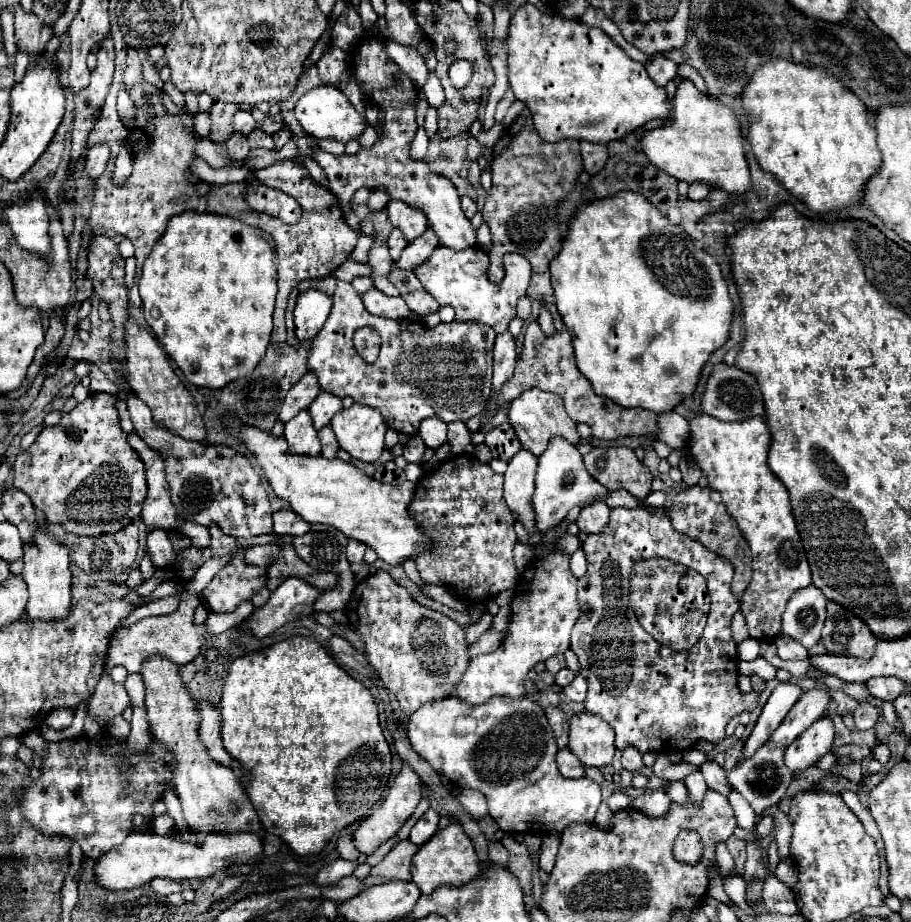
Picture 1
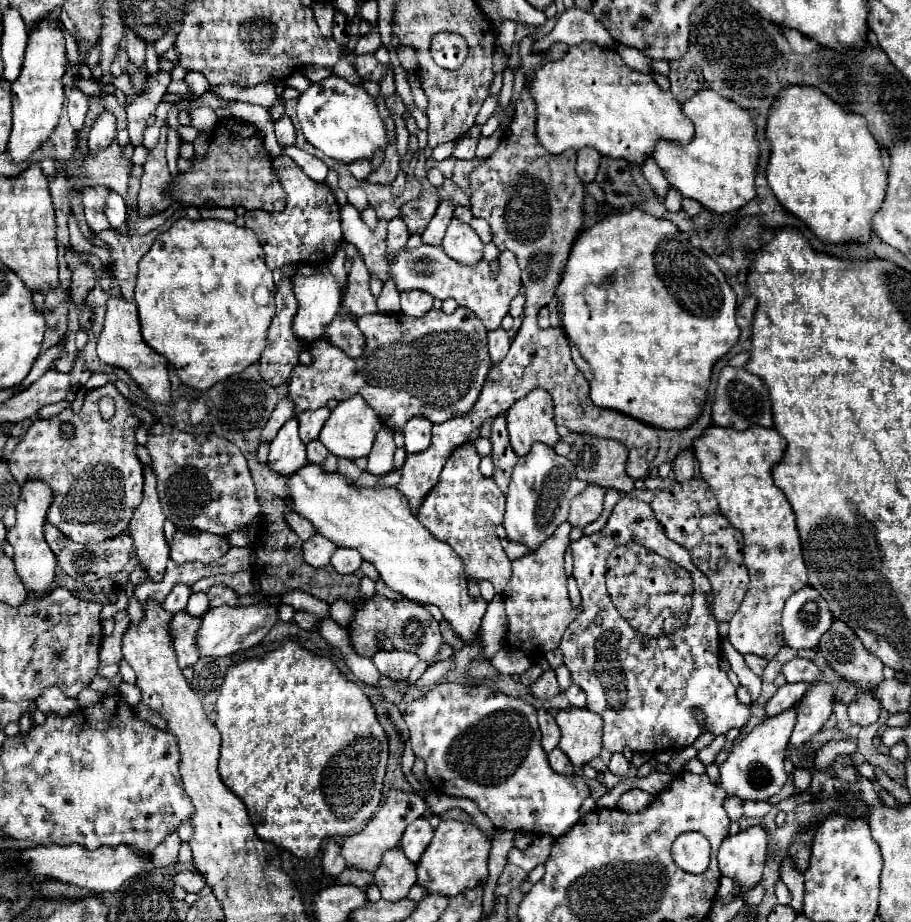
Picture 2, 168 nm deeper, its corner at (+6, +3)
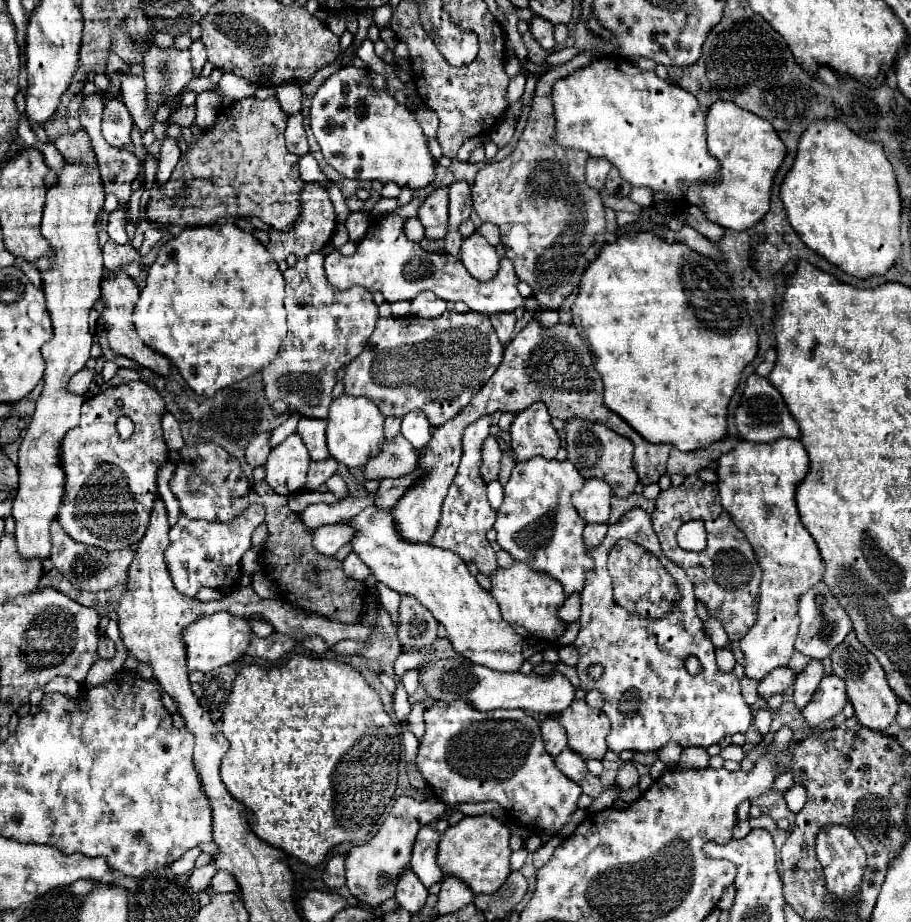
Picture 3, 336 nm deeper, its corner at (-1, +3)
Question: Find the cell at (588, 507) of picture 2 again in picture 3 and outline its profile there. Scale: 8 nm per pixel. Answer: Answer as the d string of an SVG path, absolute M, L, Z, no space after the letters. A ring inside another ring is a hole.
M599 478L585 480L585 486L571 496L571 502L581 518L589 524L605 524L609 518L609 504L611 504L611 486Z

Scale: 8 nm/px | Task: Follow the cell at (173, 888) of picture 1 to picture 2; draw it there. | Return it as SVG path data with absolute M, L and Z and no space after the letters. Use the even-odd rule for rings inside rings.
M190 870L178 872L178 874L174 876L174 884L182 886L182 888L188 890L188 892L200 892L200 890L206 886L204 878L202 878L198 872L190 872Z

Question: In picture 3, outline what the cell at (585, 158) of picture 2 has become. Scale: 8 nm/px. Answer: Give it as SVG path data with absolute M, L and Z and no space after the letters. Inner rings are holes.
M589 158L587 160L587 184L601 190L609 170L611 170L611 164L605 158Z

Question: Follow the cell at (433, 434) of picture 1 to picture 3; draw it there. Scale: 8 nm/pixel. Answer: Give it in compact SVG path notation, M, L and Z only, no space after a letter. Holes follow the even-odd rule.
M419 410L409 412L407 416L401 418L401 434L417 448L425 448L431 438L431 424L427 422L425 414Z

